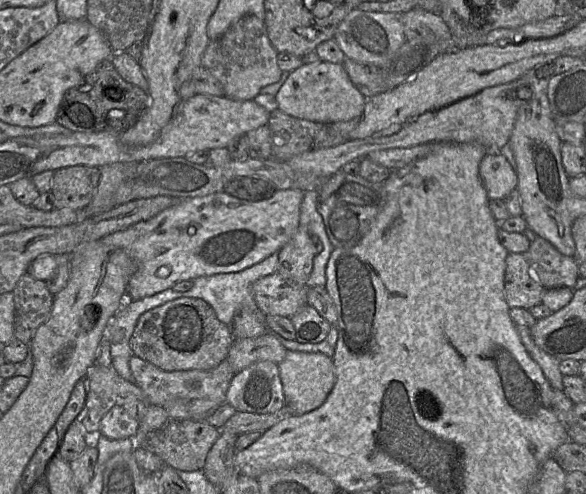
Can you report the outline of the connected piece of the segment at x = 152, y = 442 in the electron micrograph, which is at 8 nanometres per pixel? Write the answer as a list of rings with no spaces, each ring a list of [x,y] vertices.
[[[170,419],[160,429],[151,431],[142,440],[140,446],[157,456],[165,465],[172,467],[176,471],[198,471],[202,470],[206,457],[214,443],[220,436],[219,429],[205,422],[195,420],[172,420]]]

